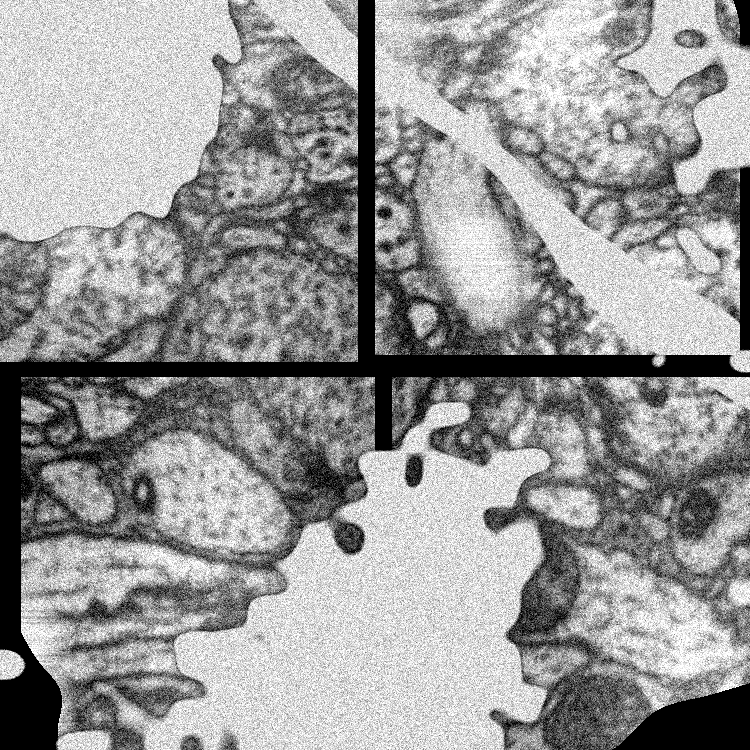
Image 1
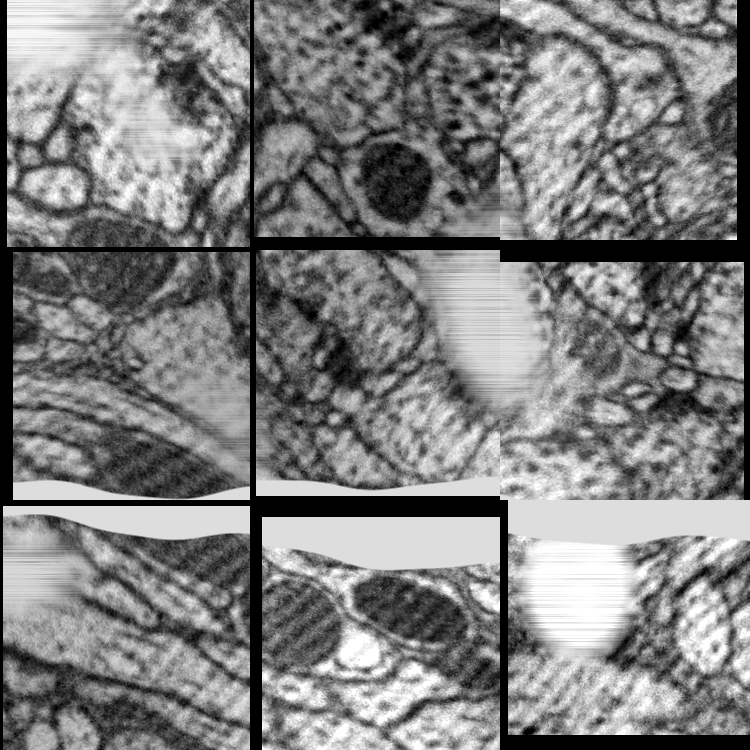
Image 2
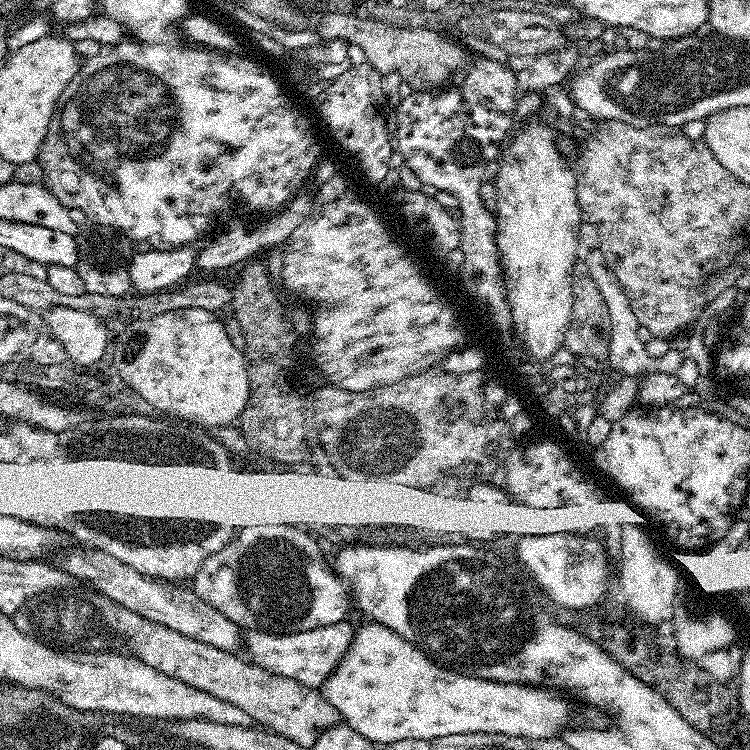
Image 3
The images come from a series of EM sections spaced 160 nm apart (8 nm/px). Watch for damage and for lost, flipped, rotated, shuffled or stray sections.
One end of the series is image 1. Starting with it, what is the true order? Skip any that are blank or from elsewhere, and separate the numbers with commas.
1, 3, 2

